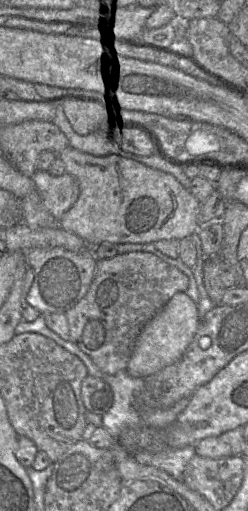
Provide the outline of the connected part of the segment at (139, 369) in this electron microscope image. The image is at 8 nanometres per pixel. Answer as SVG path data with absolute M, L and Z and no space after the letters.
M185 292L174 294L141 330L133 346L126 372L144 378L178 361L193 340L198 329L197 303Z

